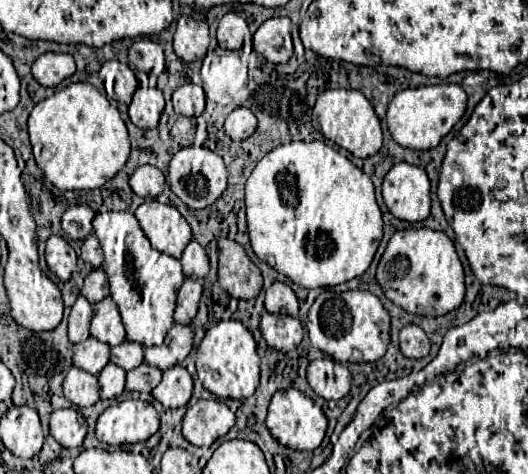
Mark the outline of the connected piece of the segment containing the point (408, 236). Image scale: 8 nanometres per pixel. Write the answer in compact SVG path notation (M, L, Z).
M426 227L396 231L378 263L376 281L384 295L404 311L422 317L440 317L464 299L464 269L454 249L454 243L442 233Z

